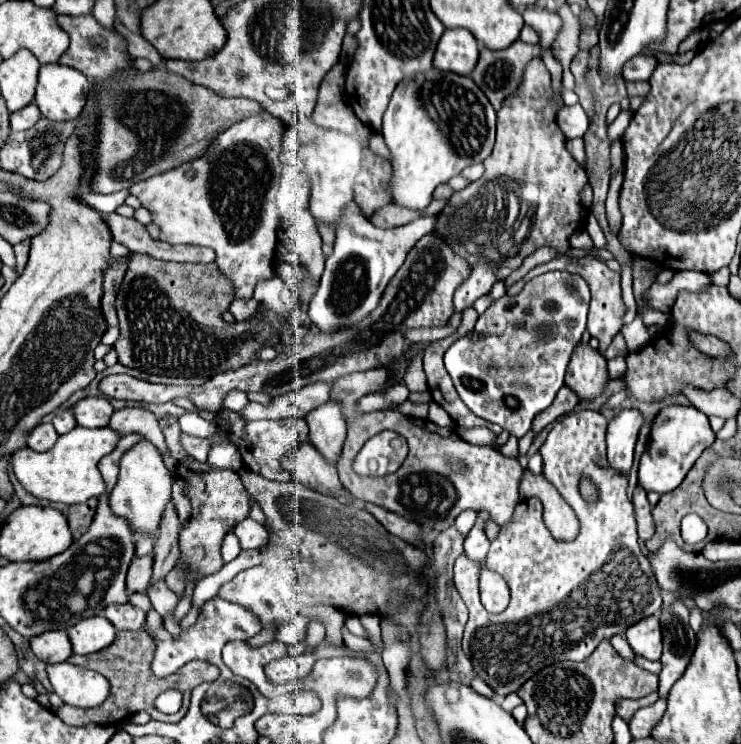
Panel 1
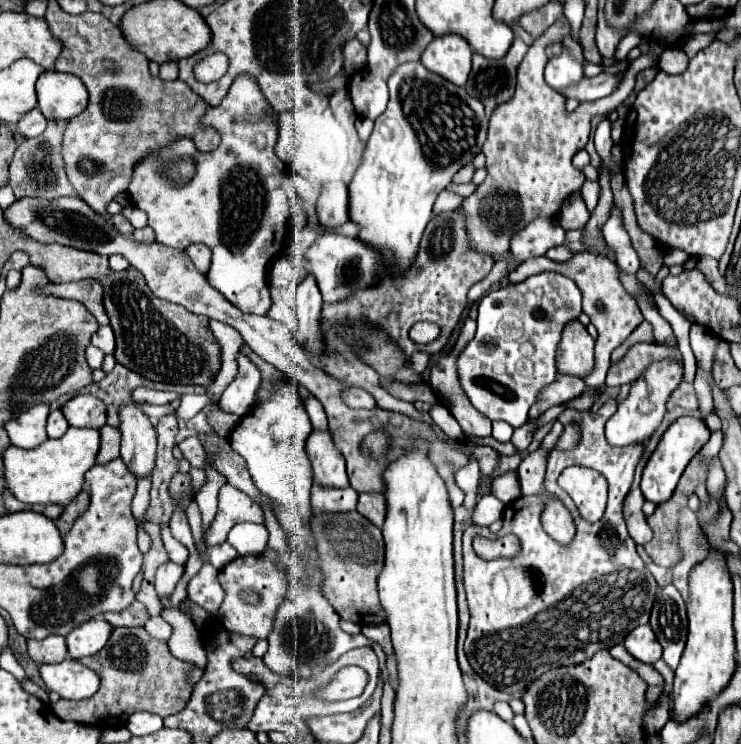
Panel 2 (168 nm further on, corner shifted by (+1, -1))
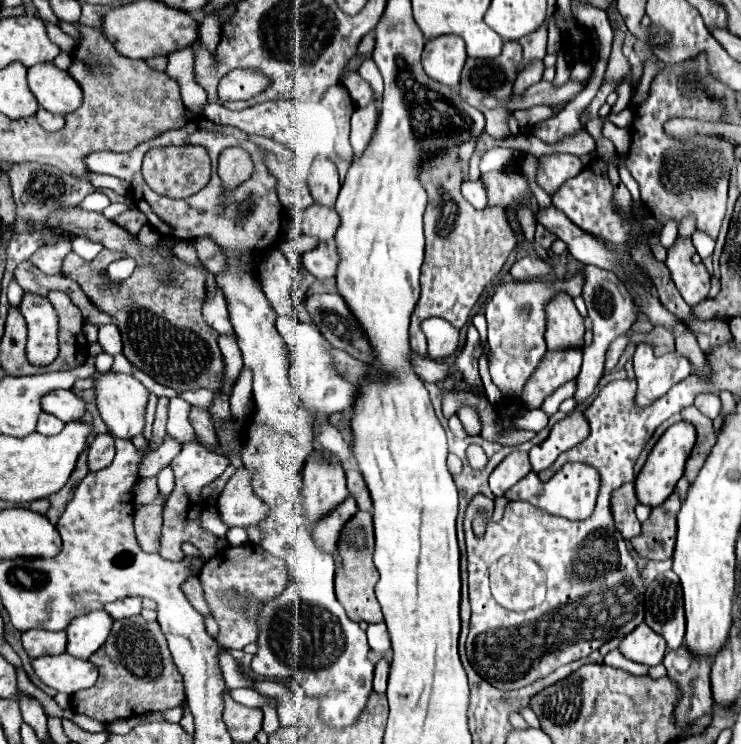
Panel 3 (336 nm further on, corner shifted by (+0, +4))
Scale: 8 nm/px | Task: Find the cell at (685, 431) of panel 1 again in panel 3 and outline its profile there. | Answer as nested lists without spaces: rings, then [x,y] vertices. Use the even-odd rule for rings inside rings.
[[[686,420],[670,426],[662,434],[662,438],[652,448],[652,452],[650,452],[644,468],[640,470],[640,474],[636,476],[636,482],[634,482],[636,484],[636,492],[638,492],[636,496],[638,496],[638,500],[642,504],[646,504],[650,508],[660,506],[674,492],[676,482],[684,474],[684,464],[686,464],[686,460],[688,460],[688,456],[690,456],[690,452],[694,448],[694,444],[696,444],[696,428],[690,422],[686,422]]]

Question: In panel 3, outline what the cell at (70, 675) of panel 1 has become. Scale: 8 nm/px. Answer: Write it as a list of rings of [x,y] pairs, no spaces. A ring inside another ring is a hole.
[[[66,652],[58,656],[40,656],[32,660],[32,666],[46,686],[66,694],[90,688],[98,678],[98,668],[90,660],[80,660]]]

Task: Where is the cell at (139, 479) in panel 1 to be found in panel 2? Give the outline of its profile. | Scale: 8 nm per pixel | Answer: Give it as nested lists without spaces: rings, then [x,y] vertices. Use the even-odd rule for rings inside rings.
[[[133,401],[119,409],[121,457],[135,477],[143,477],[155,467],[157,437],[147,415]]]

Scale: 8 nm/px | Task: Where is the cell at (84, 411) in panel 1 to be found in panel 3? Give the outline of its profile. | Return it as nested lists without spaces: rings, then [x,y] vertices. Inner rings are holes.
[[[56,390],[44,396],[42,410],[58,416],[62,422],[74,422],[86,416],[86,402],[72,390]]]

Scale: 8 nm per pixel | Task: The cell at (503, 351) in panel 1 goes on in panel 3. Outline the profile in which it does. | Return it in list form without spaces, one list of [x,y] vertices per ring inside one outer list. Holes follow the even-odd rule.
[[[580,276],[572,278],[552,278],[552,280],[510,280],[498,284],[492,298],[486,304],[486,322],[488,322],[488,346],[490,346],[490,376],[498,386],[504,398],[520,400],[524,384],[538,368],[540,360],[546,354],[546,304],[558,296],[568,294],[570,298],[580,296]]]

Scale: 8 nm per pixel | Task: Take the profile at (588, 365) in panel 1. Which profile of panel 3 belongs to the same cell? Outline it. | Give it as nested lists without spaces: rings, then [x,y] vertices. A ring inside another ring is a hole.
[[[560,296],[548,304],[548,350],[570,350],[584,346],[584,318],[570,296]]]

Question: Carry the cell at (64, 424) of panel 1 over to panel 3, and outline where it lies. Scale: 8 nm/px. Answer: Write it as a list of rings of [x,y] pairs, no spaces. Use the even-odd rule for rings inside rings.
[[[42,412],[42,414],[40,414],[38,426],[36,426],[36,430],[38,430],[40,434],[60,434],[62,428],[64,428],[64,422],[62,422],[60,418],[56,418],[56,416],[48,414],[48,412]]]

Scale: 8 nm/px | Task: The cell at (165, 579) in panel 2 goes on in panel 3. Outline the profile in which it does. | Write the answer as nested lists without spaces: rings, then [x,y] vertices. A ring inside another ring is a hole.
[[[188,442],[182,446],[182,452],[172,460],[172,470],[176,476],[176,486],[174,492],[164,508],[164,526],[162,526],[162,546],[160,546],[160,556],[166,560],[182,560],[184,552],[180,550],[182,542],[192,542],[200,552],[202,552],[202,562],[212,558],[216,554],[216,536],[208,536],[208,532],[200,532],[200,512],[204,508],[200,492],[206,484],[210,484],[214,478],[218,478],[230,460],[222,454],[208,452],[204,446],[198,442]]]

